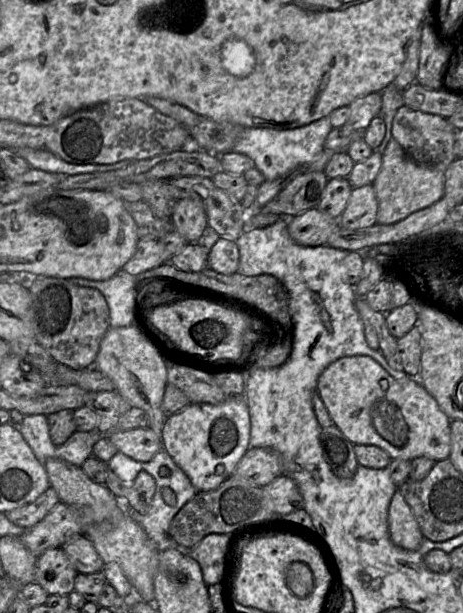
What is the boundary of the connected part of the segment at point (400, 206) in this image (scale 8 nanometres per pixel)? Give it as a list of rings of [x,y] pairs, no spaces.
[[[392,137],[383,153],[382,167],[372,183],[378,201],[377,223],[396,223],[440,200],[444,196],[445,171],[413,160]]]

